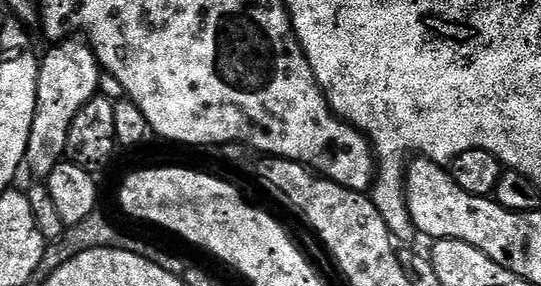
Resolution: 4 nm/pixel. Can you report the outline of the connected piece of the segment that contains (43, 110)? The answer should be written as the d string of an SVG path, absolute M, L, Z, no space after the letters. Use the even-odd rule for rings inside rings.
M65 40L51 47L48 55L40 58L36 111L30 128L30 140L24 153L26 170L36 180L46 180L60 162L65 161L70 140L70 124L74 116L86 108L91 98L97 97L100 88L101 68L96 53L84 40Z

